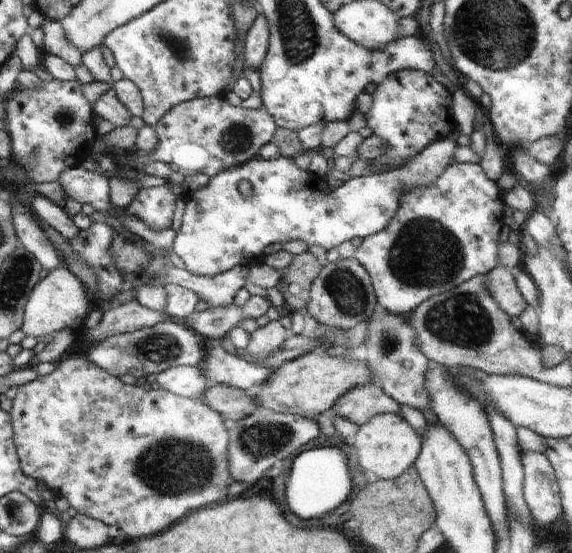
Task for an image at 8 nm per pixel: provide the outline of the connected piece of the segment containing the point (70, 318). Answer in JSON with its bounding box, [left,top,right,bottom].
[22,266,89,337]

